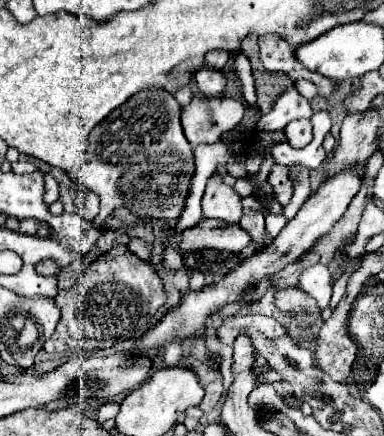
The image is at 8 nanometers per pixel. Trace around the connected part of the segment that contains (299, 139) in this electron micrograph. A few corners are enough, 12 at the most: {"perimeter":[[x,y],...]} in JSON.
{"perimeter":[[291,120],[283,134],[287,144],[303,148],[311,142],[311,122]]}

